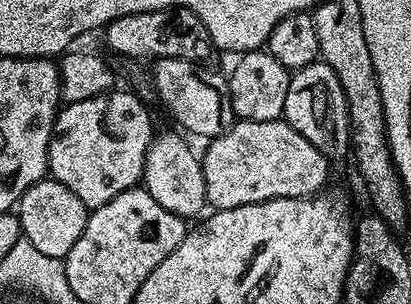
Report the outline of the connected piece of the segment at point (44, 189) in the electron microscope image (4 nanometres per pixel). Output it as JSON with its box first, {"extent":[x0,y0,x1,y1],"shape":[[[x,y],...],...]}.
{"extent":[16,177,88,260],"shape":[[[47,177],[40,180],[39,183],[32,184],[18,198],[16,214],[22,226],[23,239],[32,241],[32,245],[36,245],[36,249],[40,249],[40,253],[45,253],[47,257],[65,260],[66,254],[72,249],[72,245],[76,245],[76,241],[80,241],[80,233],[84,233],[88,209],[84,205],[84,201],[80,201],[80,197],[76,197],[76,193],[72,193],[72,189],[68,189],[68,185],[60,185],[60,181]]]}

